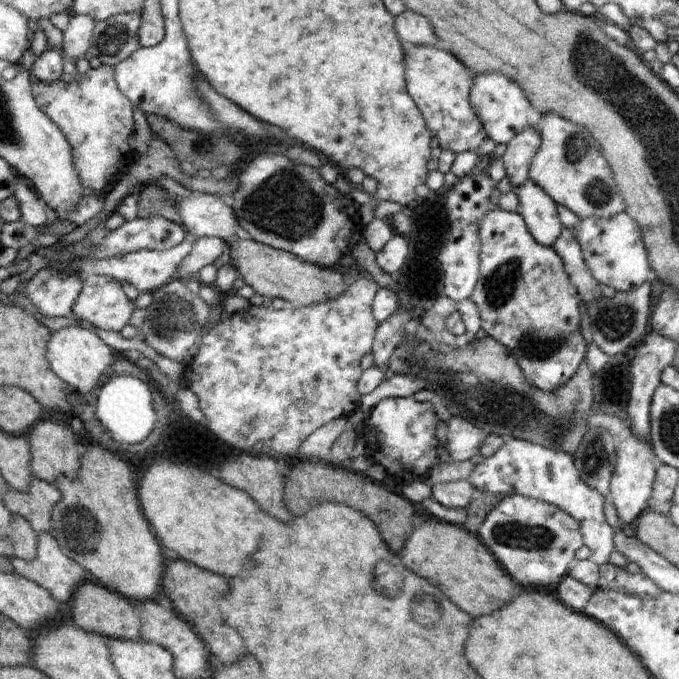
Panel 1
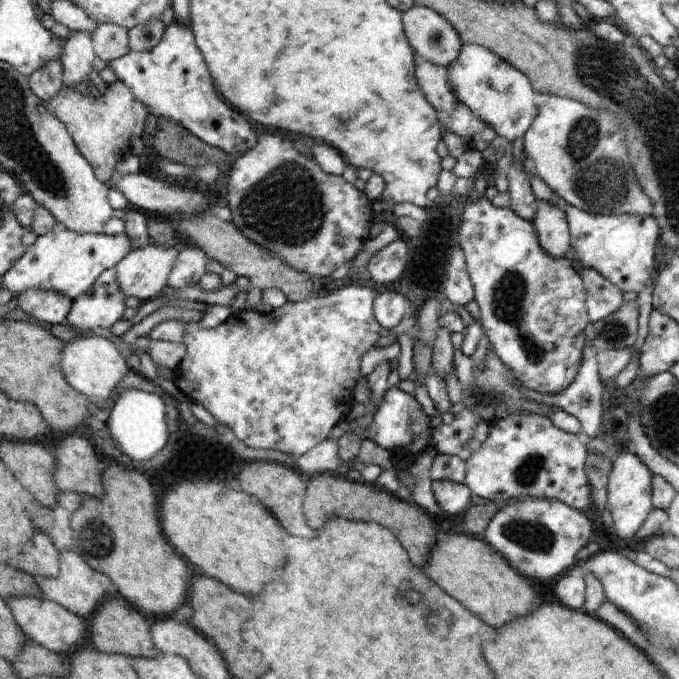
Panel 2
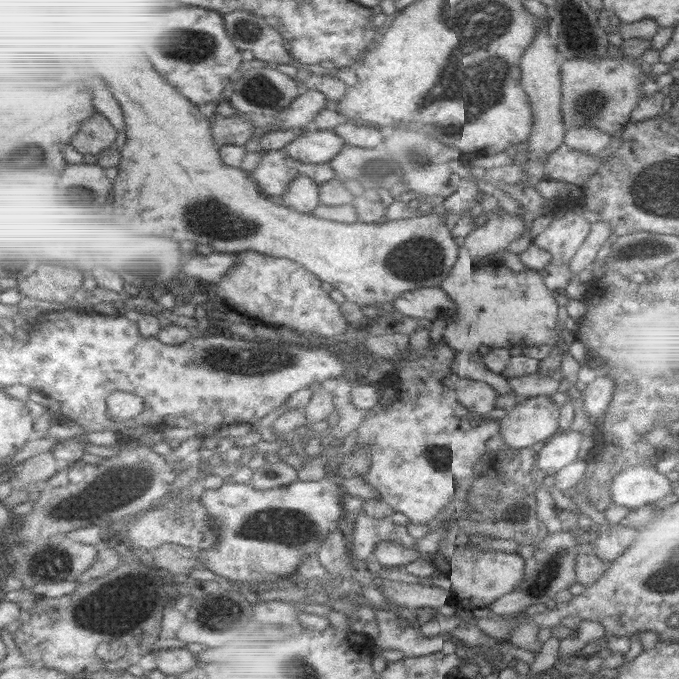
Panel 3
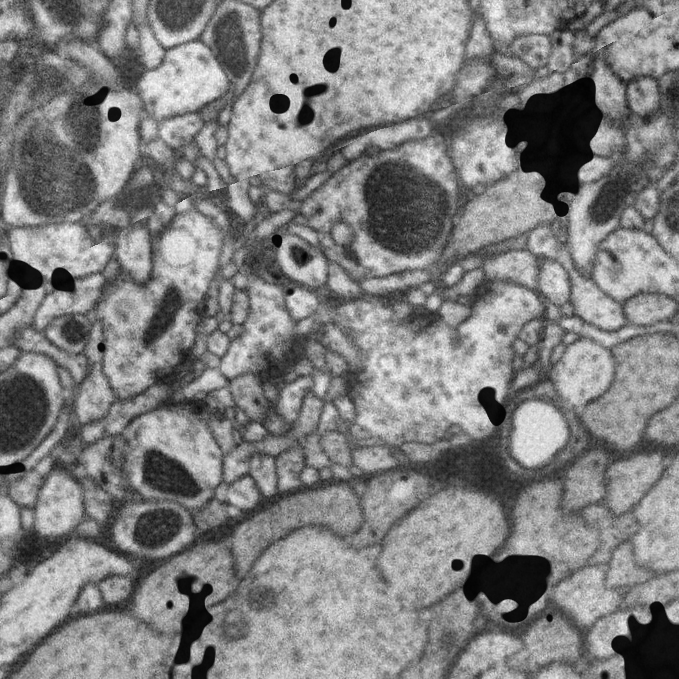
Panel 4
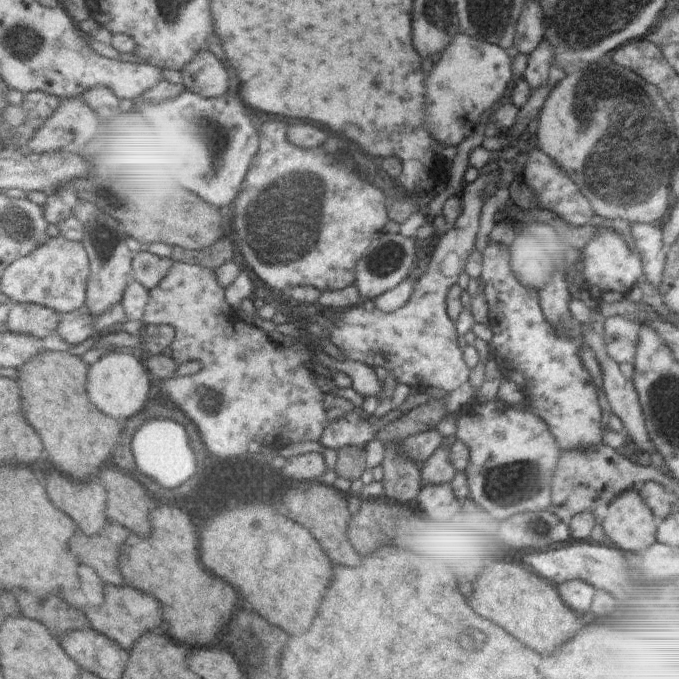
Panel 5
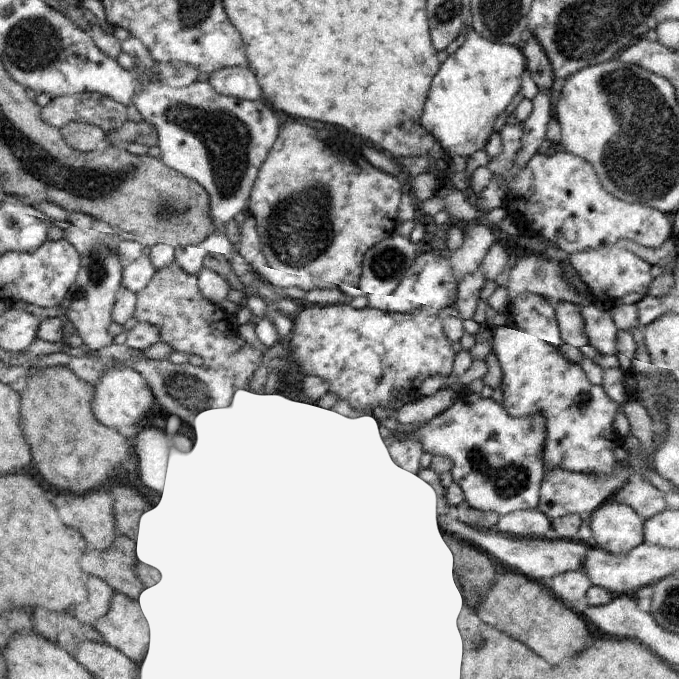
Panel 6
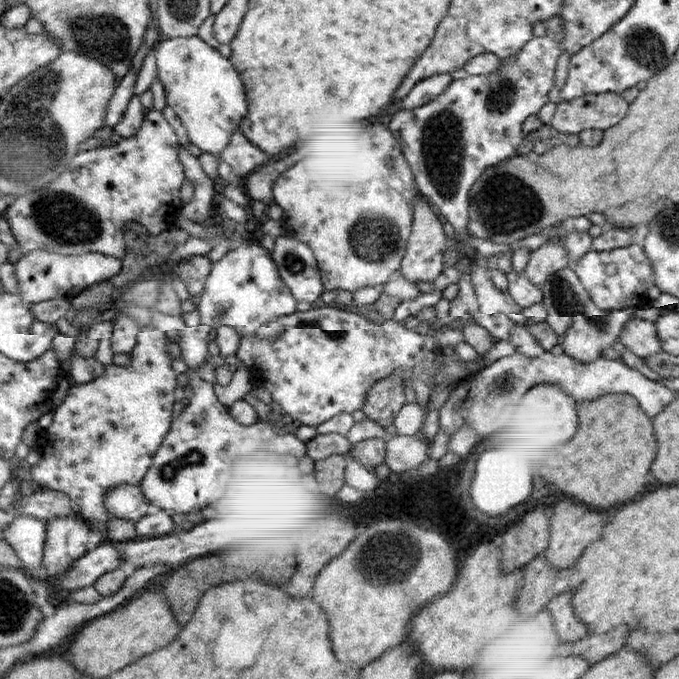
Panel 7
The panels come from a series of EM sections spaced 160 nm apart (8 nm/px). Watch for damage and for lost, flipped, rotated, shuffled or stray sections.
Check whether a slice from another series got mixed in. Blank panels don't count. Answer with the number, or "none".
3

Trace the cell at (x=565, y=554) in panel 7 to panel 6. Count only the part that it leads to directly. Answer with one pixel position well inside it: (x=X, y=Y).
(x=92, y=514)

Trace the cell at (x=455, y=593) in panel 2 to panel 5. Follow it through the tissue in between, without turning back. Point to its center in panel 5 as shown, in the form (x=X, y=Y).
(x=527, y=606)

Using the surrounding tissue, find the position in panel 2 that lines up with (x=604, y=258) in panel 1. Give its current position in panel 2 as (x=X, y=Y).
(x=604, y=258)

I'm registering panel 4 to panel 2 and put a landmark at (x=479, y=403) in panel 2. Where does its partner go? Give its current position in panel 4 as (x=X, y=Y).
(x=209, y=398)

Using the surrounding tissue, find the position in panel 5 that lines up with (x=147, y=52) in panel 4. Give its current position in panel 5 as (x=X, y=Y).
(x=521, y=47)

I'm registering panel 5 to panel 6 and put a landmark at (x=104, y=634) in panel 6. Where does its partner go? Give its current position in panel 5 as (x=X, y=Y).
(x=114, y=636)

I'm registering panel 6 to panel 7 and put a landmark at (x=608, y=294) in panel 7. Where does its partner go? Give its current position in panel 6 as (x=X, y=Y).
(x=48, y=291)

